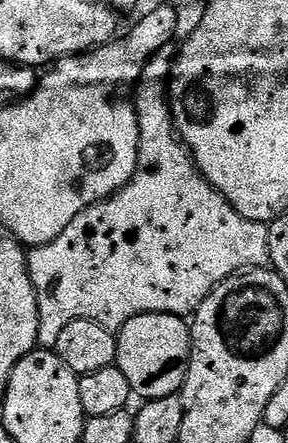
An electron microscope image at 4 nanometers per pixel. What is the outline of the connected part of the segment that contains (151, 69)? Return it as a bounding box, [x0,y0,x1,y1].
[28,43,269,349]

